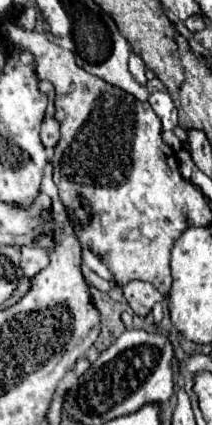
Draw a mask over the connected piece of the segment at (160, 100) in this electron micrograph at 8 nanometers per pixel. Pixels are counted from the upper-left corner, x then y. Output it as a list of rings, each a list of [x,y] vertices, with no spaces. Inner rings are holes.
[[[155,91],[151,97],[149,97],[149,103],[153,107],[153,111],[159,115],[161,123],[163,123],[163,141],[173,147],[173,149],[179,149],[181,143],[179,139],[173,135],[173,127],[177,125],[177,109],[169,97],[167,91]]]

